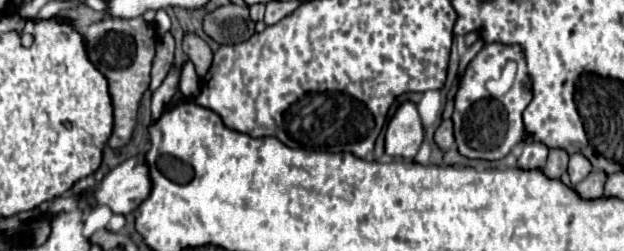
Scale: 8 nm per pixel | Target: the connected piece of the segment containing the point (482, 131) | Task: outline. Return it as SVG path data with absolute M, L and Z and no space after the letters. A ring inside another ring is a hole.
M492 42L492 44L486 44L470 60L464 74L460 76L460 84L458 84L458 90L454 96L454 114L452 114L456 148L462 156L482 158L482 160L502 160L504 156L510 154L510 150L516 144L522 144L530 136L522 122L522 112L532 102L532 88L528 84L530 84L530 78L528 78L526 58L524 58L524 50L520 46L504 46L500 42ZM506 58L516 58L518 74L516 74L516 80L514 80L514 86L510 88L510 92L504 98L494 102L494 98L488 94L484 84L492 76L500 74L502 66L506 64ZM502 106L506 110L506 116L498 114L498 110L502 112Z

